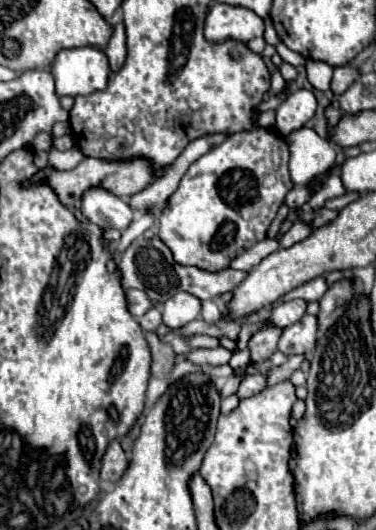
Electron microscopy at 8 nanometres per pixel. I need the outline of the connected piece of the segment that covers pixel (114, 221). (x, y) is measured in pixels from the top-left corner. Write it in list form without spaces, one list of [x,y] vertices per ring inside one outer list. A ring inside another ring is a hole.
[[[90,187],[80,197],[82,213],[104,229],[126,229],[132,221],[132,209],[120,197],[104,187]]]

